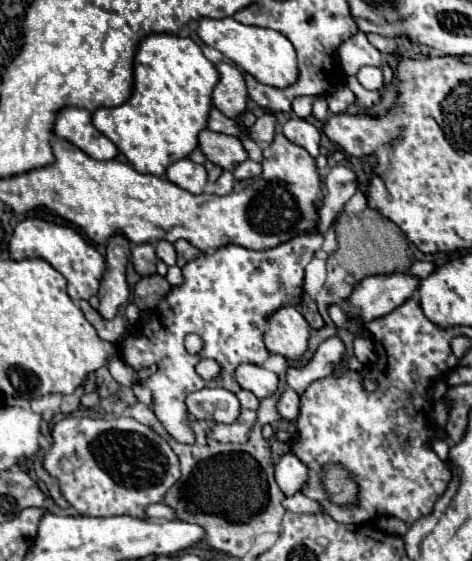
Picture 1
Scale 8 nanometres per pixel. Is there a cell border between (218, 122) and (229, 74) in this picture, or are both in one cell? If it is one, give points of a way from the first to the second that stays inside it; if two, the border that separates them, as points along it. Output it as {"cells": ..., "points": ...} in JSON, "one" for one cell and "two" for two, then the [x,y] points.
{"cells":"two","points":[[213,106],[216,107],[216,109],[219,109],[224,115],[226,115],[226,117],[238,121]]}

